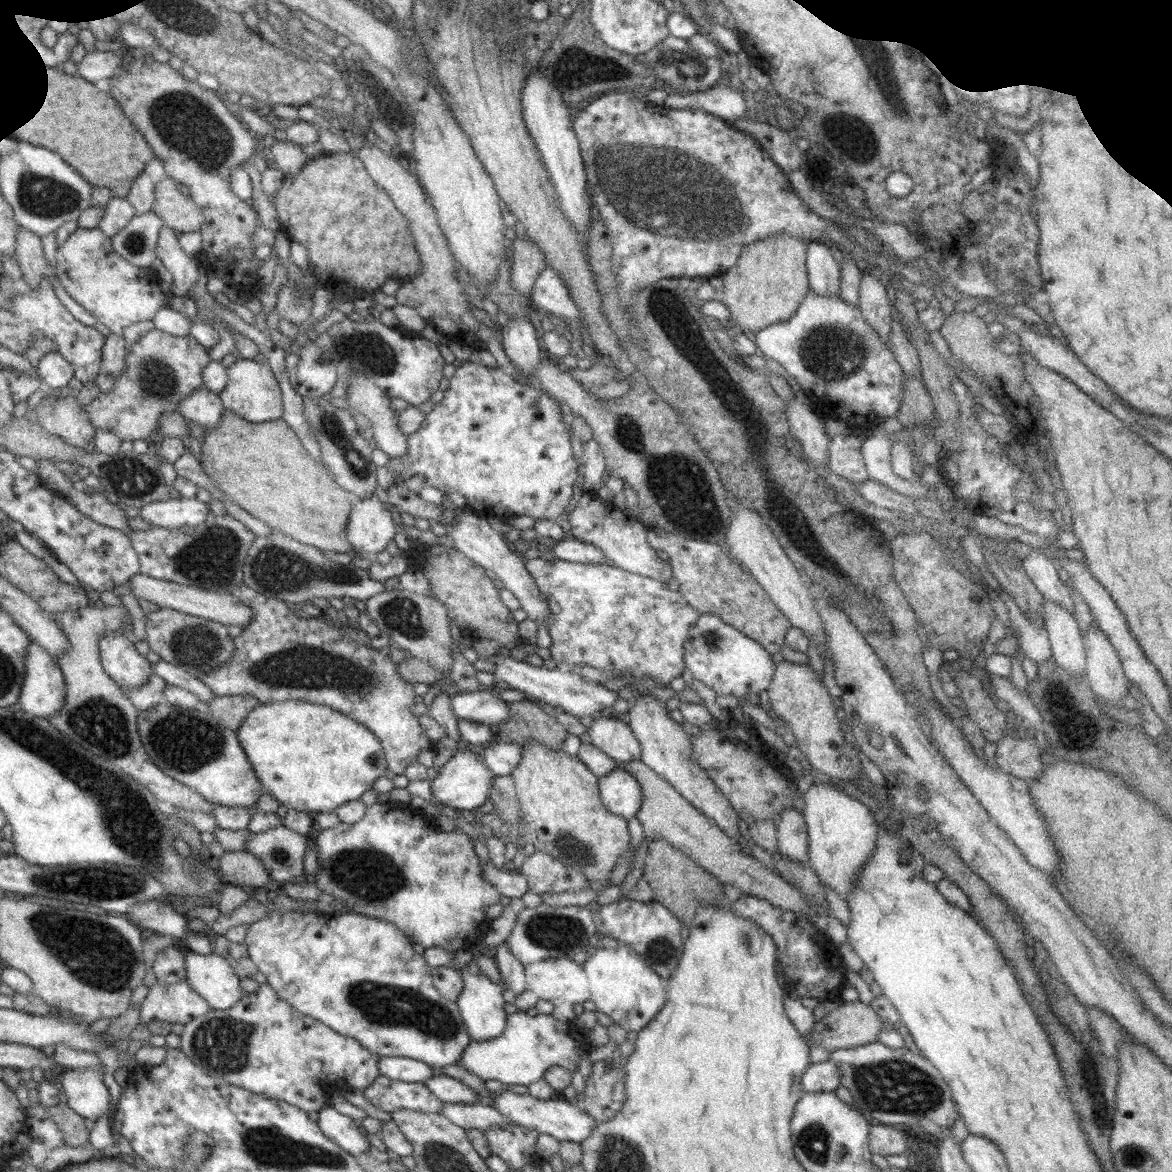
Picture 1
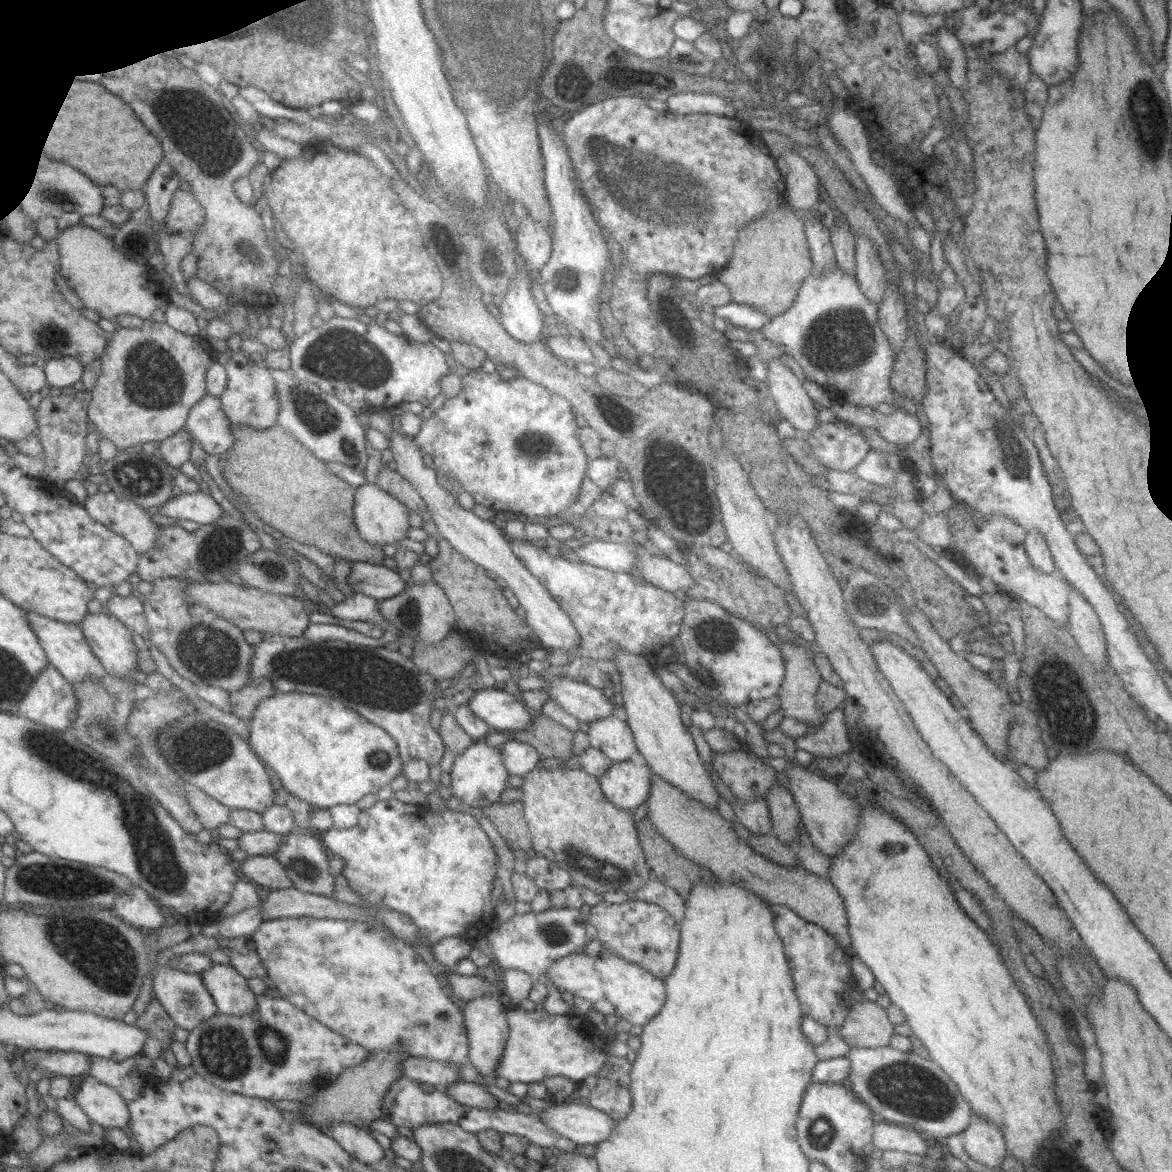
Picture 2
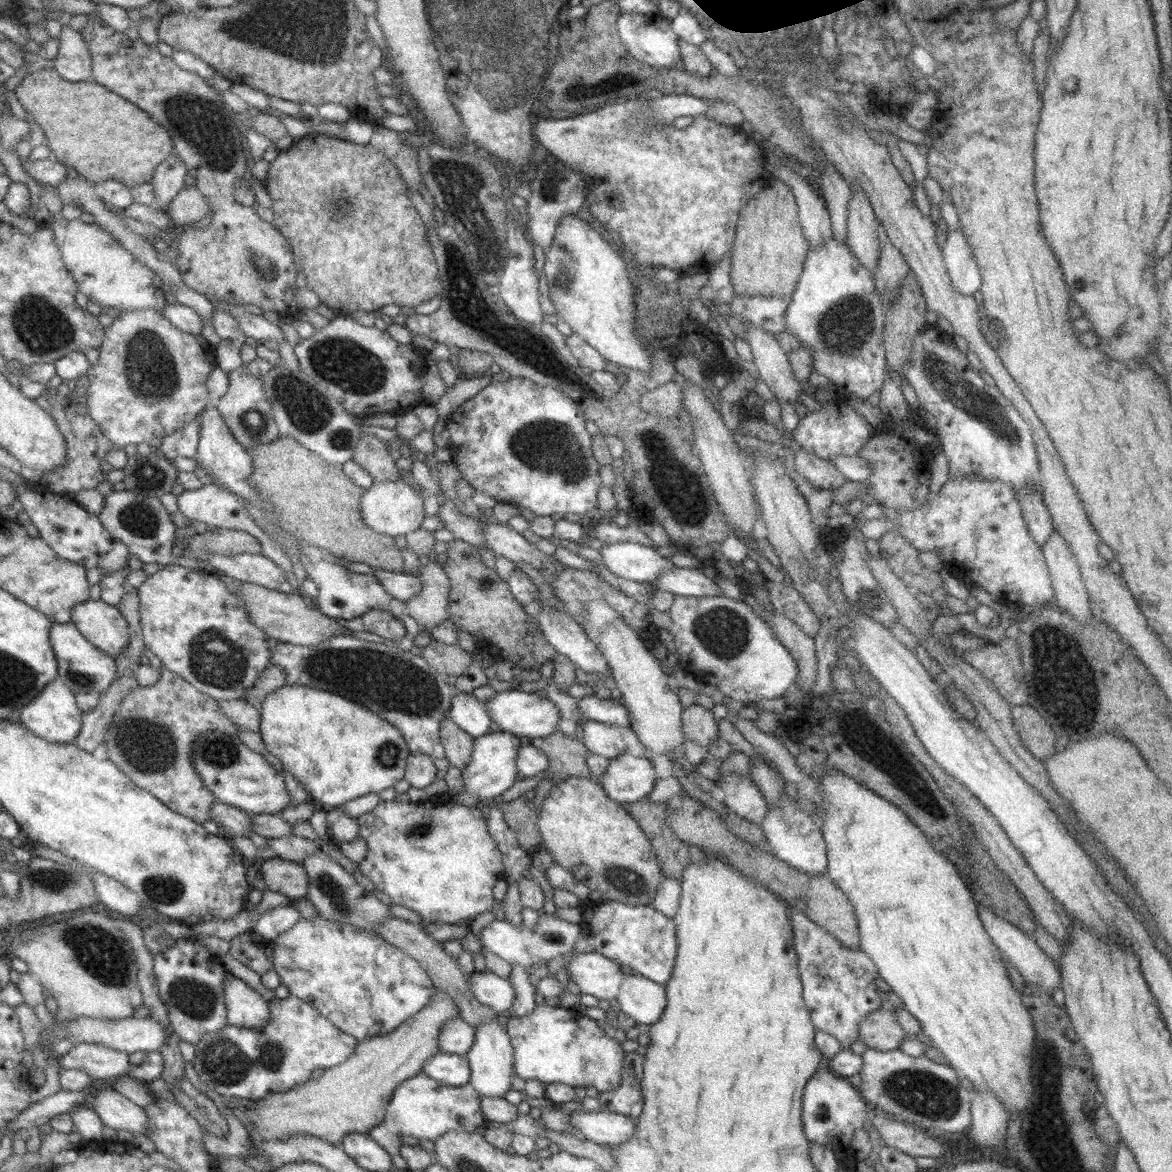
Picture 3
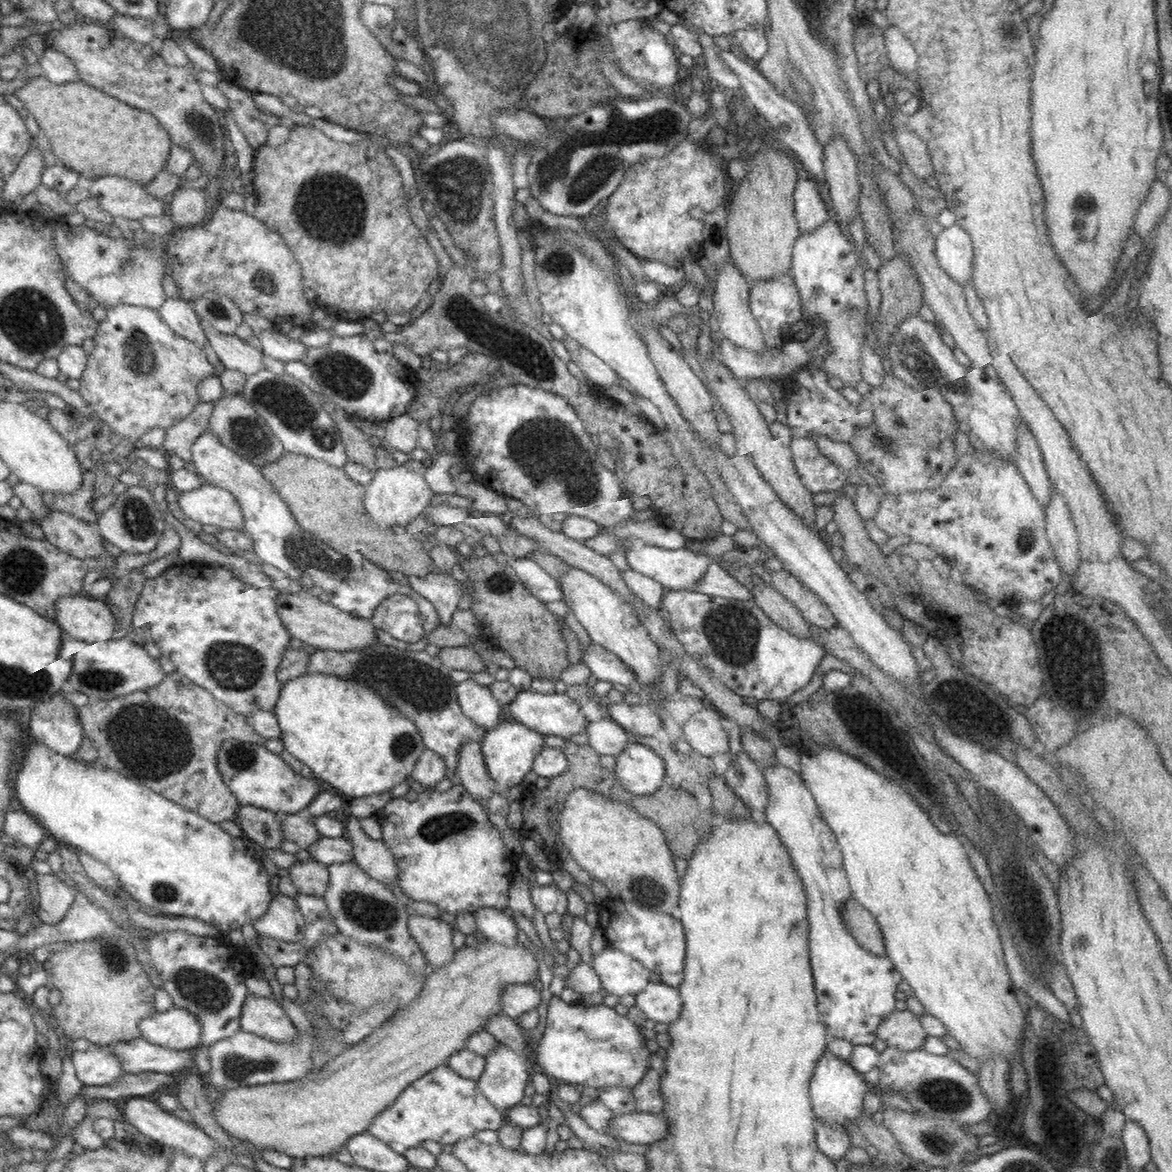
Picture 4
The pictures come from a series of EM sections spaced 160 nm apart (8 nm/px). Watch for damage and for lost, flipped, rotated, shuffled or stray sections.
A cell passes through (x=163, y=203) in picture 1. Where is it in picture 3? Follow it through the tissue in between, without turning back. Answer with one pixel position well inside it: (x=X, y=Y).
(x=187, y=208)

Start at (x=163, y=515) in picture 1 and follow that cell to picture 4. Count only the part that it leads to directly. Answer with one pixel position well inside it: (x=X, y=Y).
(x=206, y=504)

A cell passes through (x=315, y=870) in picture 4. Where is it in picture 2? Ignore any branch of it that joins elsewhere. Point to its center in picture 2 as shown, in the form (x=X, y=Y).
(x=264, y=872)

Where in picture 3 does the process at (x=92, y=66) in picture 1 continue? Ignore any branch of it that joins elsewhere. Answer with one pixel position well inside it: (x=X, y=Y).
(x=73, y=63)

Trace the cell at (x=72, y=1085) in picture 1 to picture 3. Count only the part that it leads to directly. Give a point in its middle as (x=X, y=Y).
(x=117, y=1112)

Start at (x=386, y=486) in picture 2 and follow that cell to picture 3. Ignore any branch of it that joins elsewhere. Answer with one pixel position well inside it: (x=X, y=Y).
(x=371, y=453)

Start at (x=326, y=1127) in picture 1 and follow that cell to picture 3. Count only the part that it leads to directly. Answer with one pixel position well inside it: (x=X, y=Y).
(x=361, y=1148)

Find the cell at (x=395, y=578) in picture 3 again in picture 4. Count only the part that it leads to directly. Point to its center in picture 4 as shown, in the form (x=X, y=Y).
(x=443, y=592)

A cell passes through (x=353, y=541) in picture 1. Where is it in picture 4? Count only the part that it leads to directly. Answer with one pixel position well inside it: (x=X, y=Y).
(x=395, y=497)

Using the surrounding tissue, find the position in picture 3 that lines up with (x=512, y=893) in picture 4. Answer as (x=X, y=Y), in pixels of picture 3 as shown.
(x=504, y=895)

